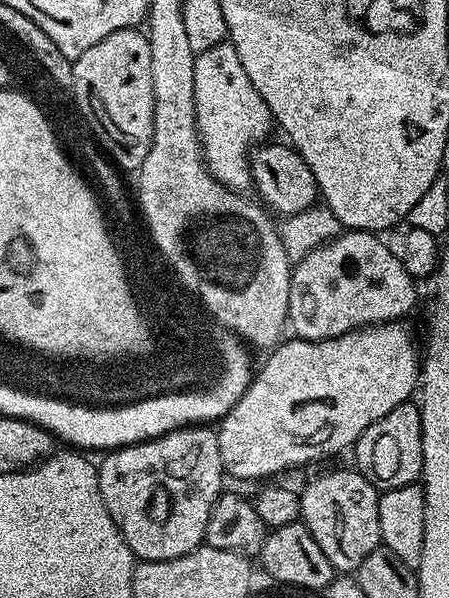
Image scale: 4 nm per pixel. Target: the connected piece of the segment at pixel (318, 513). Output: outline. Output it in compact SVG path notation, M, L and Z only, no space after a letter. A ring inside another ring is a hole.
M329 470L306 484L301 495L301 517L305 527L315 536L315 544L323 548L323 556L331 560L334 571L356 572L372 550L382 545L379 528L379 491L360 470Z

